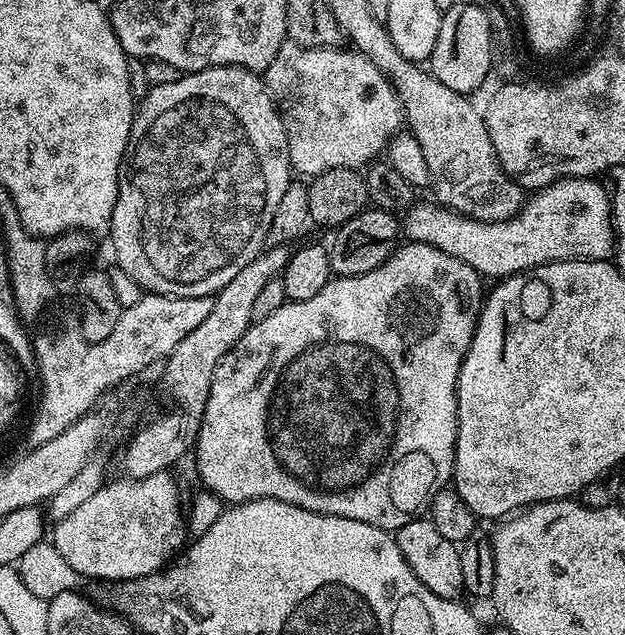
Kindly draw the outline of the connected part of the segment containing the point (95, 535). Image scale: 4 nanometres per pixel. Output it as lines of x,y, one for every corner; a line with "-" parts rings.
163,472
143,478
124,476
120,482
103,484
53,527
56,552
83,579
103,578
109,584
121,584
159,573
183,549
188,538
182,498
172,475

